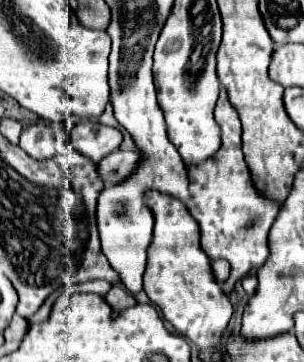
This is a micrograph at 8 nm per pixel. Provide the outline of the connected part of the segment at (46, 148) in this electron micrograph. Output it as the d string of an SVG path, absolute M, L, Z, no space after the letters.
M44 121L28 125L20 133L20 147L28 151L28 155L32 155L34 159L50 159L52 155L56 155L52 127Z

